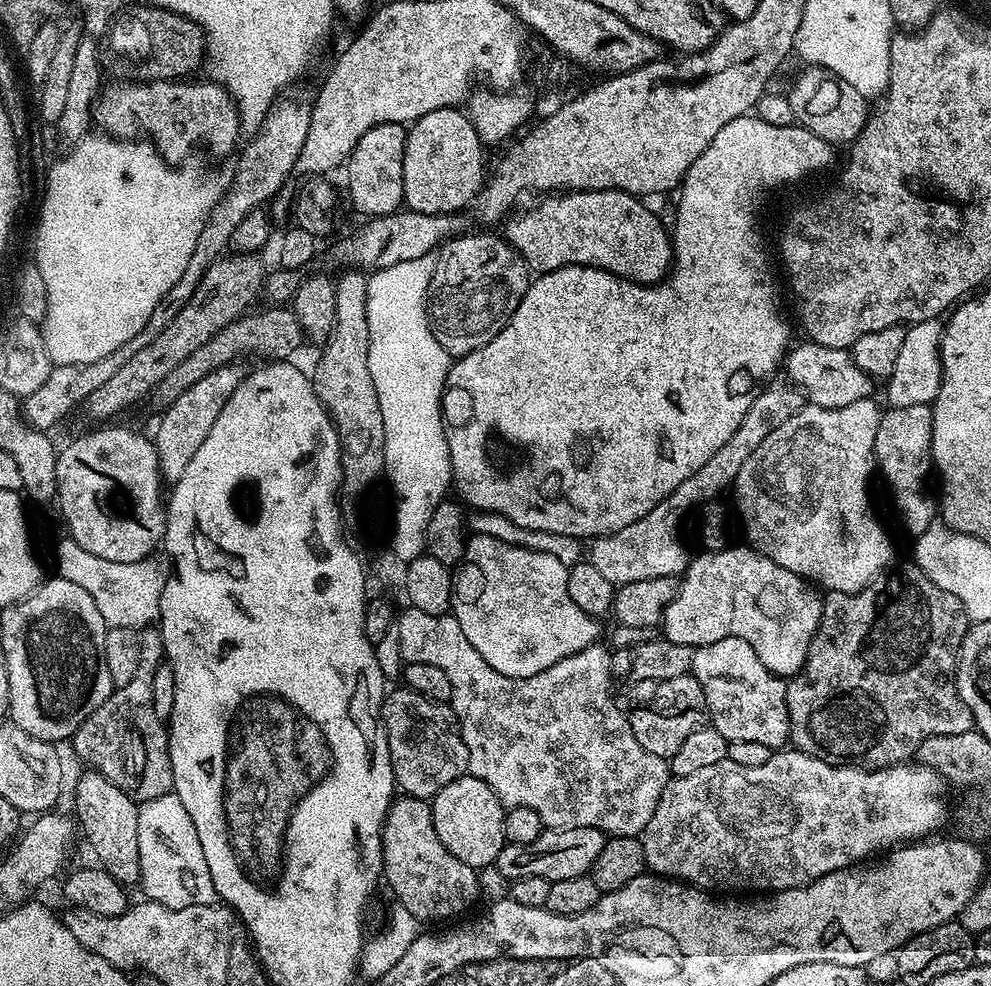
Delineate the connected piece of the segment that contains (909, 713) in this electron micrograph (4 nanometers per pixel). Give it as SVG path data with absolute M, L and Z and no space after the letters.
M908 562L901 568L893 567L871 580L867 586L857 592L828 592L823 597L820 609L820 625L812 639L808 651L808 660L800 667L800 671L787 681L786 706L790 714L790 744L797 752L805 752L814 758L826 761L827 764L847 766L850 768L892 768L896 764L911 761L916 755L918 746L926 742L926 738L938 734L966 734L973 731L972 715L962 702L956 685L956 662L964 636L968 633L970 621L962 602L954 598L954 594L946 594L942 586L934 586L926 574Z

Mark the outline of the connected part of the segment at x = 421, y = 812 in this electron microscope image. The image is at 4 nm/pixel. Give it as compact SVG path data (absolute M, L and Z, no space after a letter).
M397 795L380 837L384 847L383 879L386 884L388 880L397 896L395 899L419 922L460 916L476 899L481 899L477 869L466 866L466 862L458 862L458 858L442 846L442 838L438 838L438 830L434 830L434 814L429 801Z

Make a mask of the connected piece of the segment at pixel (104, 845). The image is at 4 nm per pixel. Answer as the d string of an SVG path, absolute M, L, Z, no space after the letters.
M88 770L88 773L76 784L76 812L75 819L78 821L79 831L88 839L92 852L96 855L95 863L107 870L118 883L125 886L139 885L140 863L138 862L138 804L131 800L114 782L110 782L101 772Z

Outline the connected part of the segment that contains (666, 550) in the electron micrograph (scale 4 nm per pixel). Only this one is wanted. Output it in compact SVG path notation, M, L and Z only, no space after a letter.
M773 383L773 388L765 387L757 391L752 397L750 410L746 410L746 418L742 418L742 426L734 430L734 438L726 442L710 457L706 466L694 470L678 490L674 490L650 514L638 518L638 522L630 522L622 530L618 530L609 536L598 536L590 544L590 562L598 566L598 570L613 586L619 586L626 582L642 582L642 578L662 578L663 576L679 577L690 563L688 548L680 537L680 527L684 524L684 515L701 504L717 499L721 494L733 487L736 483L738 470L746 463L746 458L758 450L758 446L782 422L786 422L794 414L798 414L805 407L806 397L799 388L791 383Z

